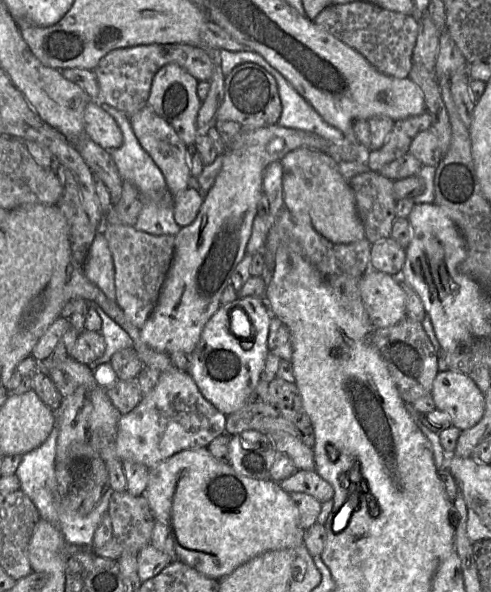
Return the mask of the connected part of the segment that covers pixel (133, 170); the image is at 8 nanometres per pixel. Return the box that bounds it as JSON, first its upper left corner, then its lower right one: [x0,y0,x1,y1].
[100,102,181,236]

